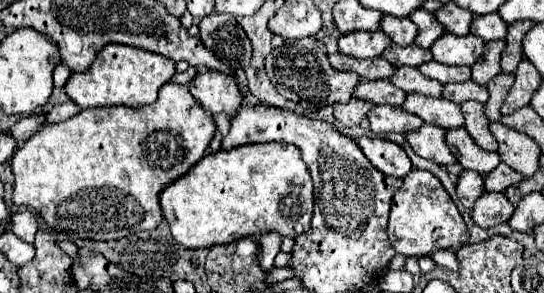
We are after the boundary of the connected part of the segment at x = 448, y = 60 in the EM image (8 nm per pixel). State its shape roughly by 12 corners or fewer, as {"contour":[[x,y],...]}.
{"contour":[[443,34],[433,46],[441,64],[473,66],[483,56],[479,36]]}

